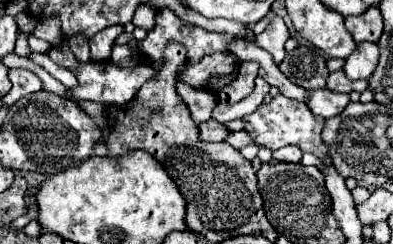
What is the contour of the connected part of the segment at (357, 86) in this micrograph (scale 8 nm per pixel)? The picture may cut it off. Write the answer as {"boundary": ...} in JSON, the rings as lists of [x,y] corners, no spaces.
{"boundary":[[[335,71],[327,77],[327,89],[337,93],[351,93],[351,91],[365,91],[367,81],[351,81],[343,71]]]}

